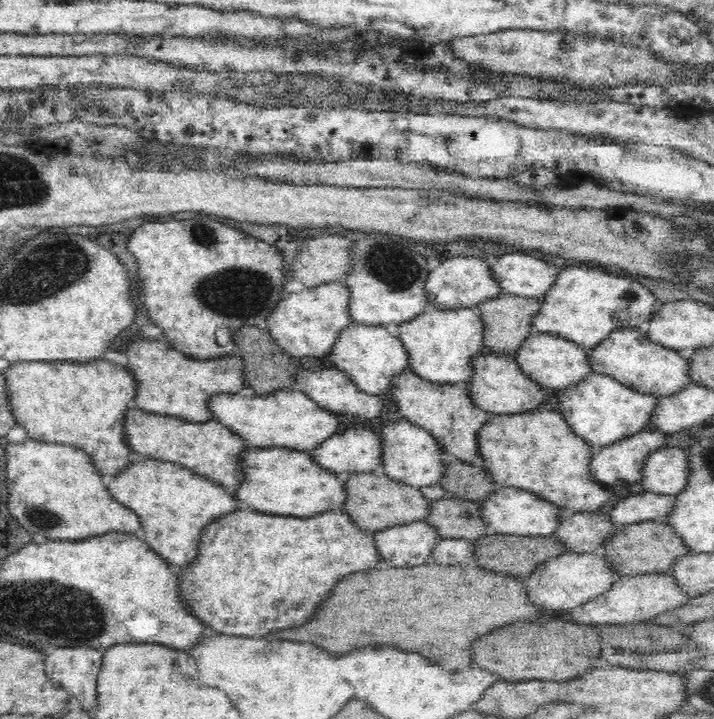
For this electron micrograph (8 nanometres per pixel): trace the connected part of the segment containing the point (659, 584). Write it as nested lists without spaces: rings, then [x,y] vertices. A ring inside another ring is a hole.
[[[670,572],[654,574],[638,574],[636,576],[621,576],[612,586],[584,603],[584,606],[578,606],[570,610],[570,614],[564,614],[567,620],[574,620],[578,624],[632,624],[632,622],[647,621],[666,610],[678,608],[684,602],[688,602],[688,595],[676,584],[676,579]]]

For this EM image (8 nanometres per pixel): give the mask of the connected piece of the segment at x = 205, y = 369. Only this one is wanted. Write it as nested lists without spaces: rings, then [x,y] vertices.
[[[139,340],[126,352],[126,368],[136,379],[136,396],[132,404],[148,412],[180,417],[190,422],[208,422],[213,419],[208,398],[222,392],[248,392],[242,376],[242,357],[229,355],[214,359],[194,359],[170,348],[164,340]]]

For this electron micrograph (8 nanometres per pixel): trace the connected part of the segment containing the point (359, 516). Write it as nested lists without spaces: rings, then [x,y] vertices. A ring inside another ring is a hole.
[[[381,471],[348,473],[343,477],[345,498],[342,510],[362,530],[374,534],[388,526],[424,521],[428,516],[428,500],[419,488],[393,480]]]

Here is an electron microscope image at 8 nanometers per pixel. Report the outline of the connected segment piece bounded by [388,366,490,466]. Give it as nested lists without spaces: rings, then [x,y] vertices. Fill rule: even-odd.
[[[408,366],[392,378],[388,390],[392,393],[398,414],[410,423],[424,428],[440,445],[445,462],[461,461],[482,466],[478,455],[478,432],[489,419],[489,414],[472,403],[466,385],[425,381]]]

